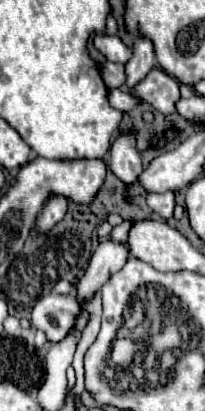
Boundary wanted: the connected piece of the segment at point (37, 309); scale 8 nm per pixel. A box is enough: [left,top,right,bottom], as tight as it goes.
[31,293,77,343]

